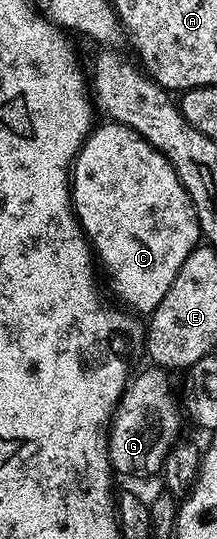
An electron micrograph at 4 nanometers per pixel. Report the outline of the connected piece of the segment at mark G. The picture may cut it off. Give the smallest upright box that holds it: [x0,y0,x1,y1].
[107,366,182,476]

